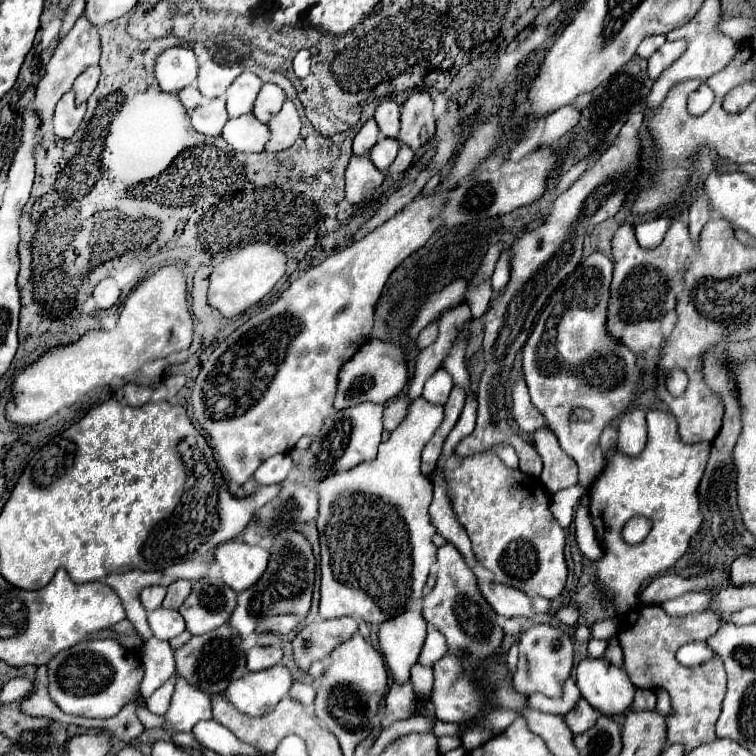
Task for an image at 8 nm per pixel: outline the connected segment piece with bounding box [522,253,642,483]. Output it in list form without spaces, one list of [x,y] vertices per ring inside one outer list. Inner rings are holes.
[[[592,253],[576,267],[576,271],[554,291],[550,301],[544,305],[542,313],[538,315],[526,345],[522,350],[522,369],[524,379],[530,389],[530,397],[534,407],[544,415],[548,427],[556,431],[562,449],[570,453],[580,469],[580,483],[592,483],[596,475],[604,469],[604,453],[598,445],[602,429],[622,415],[630,401],[636,399],[642,377],[636,369],[636,355],[620,341],[616,341],[606,327],[608,321],[608,303],[610,303],[610,281],[612,281],[612,261],[602,253]],[[576,407],[588,407],[592,411],[590,425],[582,425],[572,421],[572,411]]]

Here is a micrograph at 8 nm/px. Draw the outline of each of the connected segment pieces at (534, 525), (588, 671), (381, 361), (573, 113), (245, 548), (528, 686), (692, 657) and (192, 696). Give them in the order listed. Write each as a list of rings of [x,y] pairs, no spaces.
[[[494,451],[470,457],[450,455],[444,463],[444,481],[452,511],[464,525],[476,559],[492,571],[494,581],[530,595],[554,599],[566,583],[564,529],[550,511],[550,495],[542,483],[520,469],[506,467]]]
[[[584,659],[576,669],[576,683],[582,697],[608,717],[626,713],[634,699],[634,685],[626,671],[604,659]]]
[[[370,339],[366,345],[362,345],[362,349],[358,349],[358,353],[348,363],[342,365],[338,373],[334,409],[340,411],[366,401],[382,405],[402,391],[402,387],[406,385],[406,379],[408,379],[408,365],[402,349],[380,339]]]
[[[566,105],[554,113],[550,113],[544,121],[546,121],[546,129],[540,137],[540,145],[552,145],[554,141],[558,141],[562,135],[566,135],[580,119],[580,111],[574,105]]]
[[[230,541],[214,551],[214,561],[220,567],[222,581],[236,593],[242,593],[262,579],[270,553],[258,545]]]
[[[534,625],[520,635],[520,659],[518,669],[514,673],[514,685],[524,695],[544,693],[548,697],[560,697],[562,683],[570,677],[572,661],[574,661],[574,647],[572,639],[566,633],[552,625]]]
[[[692,641],[688,645],[682,645],[676,653],[678,661],[686,667],[694,667],[694,665],[704,665],[710,659],[716,657],[716,653],[710,649],[710,645],[706,641]]]
[[[176,679],[170,707],[164,715],[170,733],[190,733],[198,721],[212,719],[210,697],[198,687],[190,687],[184,679]]]

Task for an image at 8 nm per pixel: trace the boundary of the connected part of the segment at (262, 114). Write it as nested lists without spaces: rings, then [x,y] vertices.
[[[264,83],[264,85],[260,87],[260,93],[258,93],[256,101],[254,101],[254,111],[252,111],[254,117],[256,117],[258,121],[266,123],[266,121],[282,107],[284,99],[286,99],[286,95],[284,95],[284,91],[282,91],[278,85]]]

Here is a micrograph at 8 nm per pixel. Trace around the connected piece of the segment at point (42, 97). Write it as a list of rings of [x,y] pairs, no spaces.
[[[82,15],[76,25],[72,27],[72,31],[60,41],[60,45],[56,47],[50,63],[46,65],[46,75],[42,77],[42,81],[36,87],[36,99],[34,99],[34,109],[38,111],[38,117],[42,119],[42,131],[50,129],[50,121],[52,121],[52,113],[54,113],[54,105],[58,103],[58,99],[72,89],[74,79],[90,65],[98,65],[100,59],[100,33],[98,33],[98,25],[90,23],[86,19],[86,15]]]

